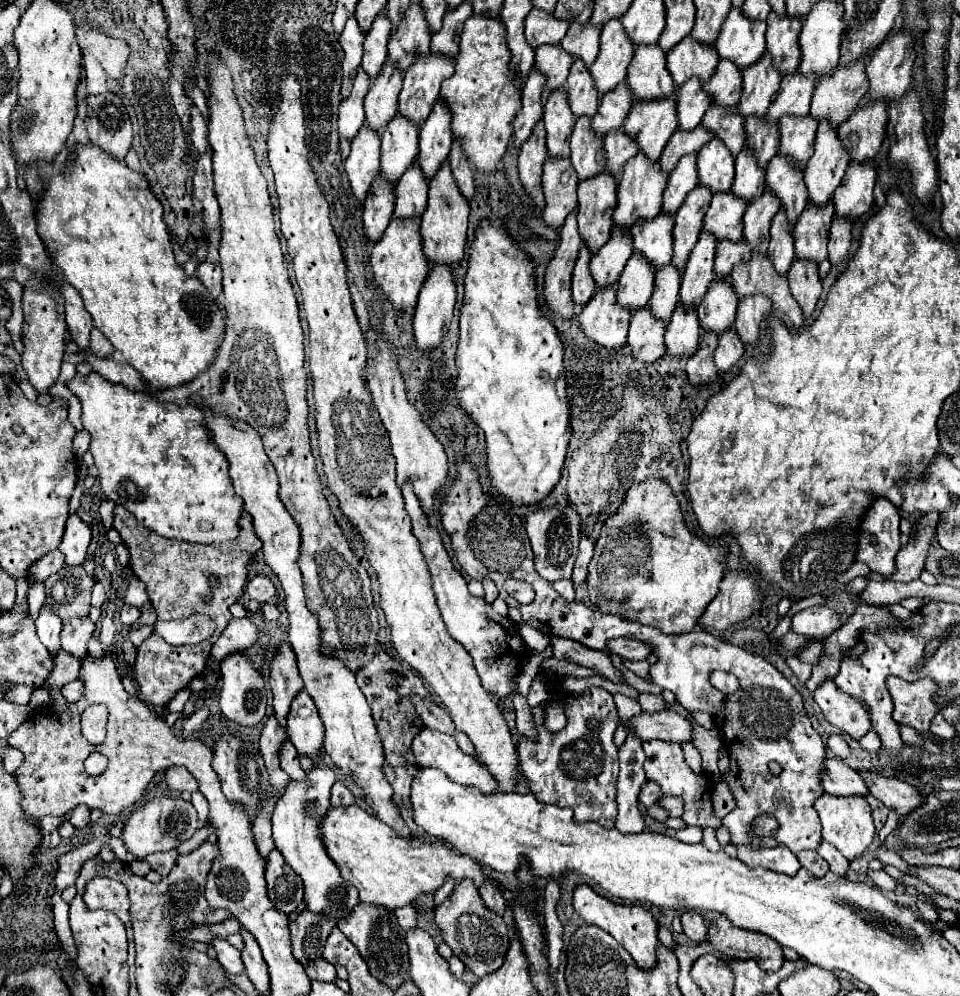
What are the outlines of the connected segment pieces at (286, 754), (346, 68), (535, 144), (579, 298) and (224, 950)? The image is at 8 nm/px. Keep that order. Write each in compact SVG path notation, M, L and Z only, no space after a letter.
M287 739L281 743L281 749L279 749L279 761L281 761L281 769L295 781L303 781L305 779L305 771L301 769L299 765L299 755L297 755L297 749L295 745Z
M351 15L339 35L339 43L345 51L345 61L343 61L343 87L341 87L341 95L347 97L351 93L351 85L353 85L353 77L357 73L357 67L361 65L361 55L363 55L363 39L365 33L357 23L357 17Z
M539 121L533 127L533 133L521 145L519 153L519 177L529 193L529 197L537 205L537 213L543 211L543 187L541 187L541 173L543 173L543 163L547 159L547 143L545 143L545 125Z
M583 245L579 251L575 269L573 269L573 287L571 287L573 289L573 301L577 305L585 305L597 289L597 285L589 273L589 259L591 259L591 251Z
M215 937L215 939L211 941L211 945L215 947L217 959L219 959L219 963L225 967L225 971L229 971L229 973L233 973L233 975L239 975L239 973L243 971L241 953L239 953L233 945L229 945L229 943L227 943L225 939L221 939L221 937Z

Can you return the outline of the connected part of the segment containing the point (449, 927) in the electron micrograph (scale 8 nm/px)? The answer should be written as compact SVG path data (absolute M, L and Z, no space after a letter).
M463 879L455 885L453 893L435 907L435 923L443 933L443 941L453 949L453 953L465 963L469 971L477 977L485 977L495 973L509 951L509 925L503 921L501 915L487 909L479 889L471 879Z

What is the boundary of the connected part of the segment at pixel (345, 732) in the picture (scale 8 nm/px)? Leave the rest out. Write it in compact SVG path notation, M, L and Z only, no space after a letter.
M209 409L203 411L207 415L207 425L213 433L213 439L219 443L219 449L229 459L235 491L245 501L245 511L253 517L257 535L263 541L263 559L277 575L281 589L285 593L285 609L289 613L287 639L297 655L297 665L299 665L301 679L305 683L305 691L313 697L325 725L323 749L331 757L333 765L355 781L373 815L383 823L387 823L397 835L411 837L411 831L403 821L399 807L393 803L393 787L383 773L385 753L375 721L371 717L371 707L365 695L361 693L355 675L343 665L343 661L331 653L323 653L321 649L323 643L321 643L319 619L307 607L303 577L297 565L297 559L301 555L301 531L277 495L279 489L277 471L271 465L269 457L265 457L265 449L253 427L245 425L245 421L221 421L221 417L213 417Z

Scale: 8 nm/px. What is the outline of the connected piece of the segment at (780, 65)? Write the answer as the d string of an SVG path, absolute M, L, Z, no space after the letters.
M769 13L767 17L767 51L773 55L773 63L781 73L797 71L801 63L801 33L803 19Z

